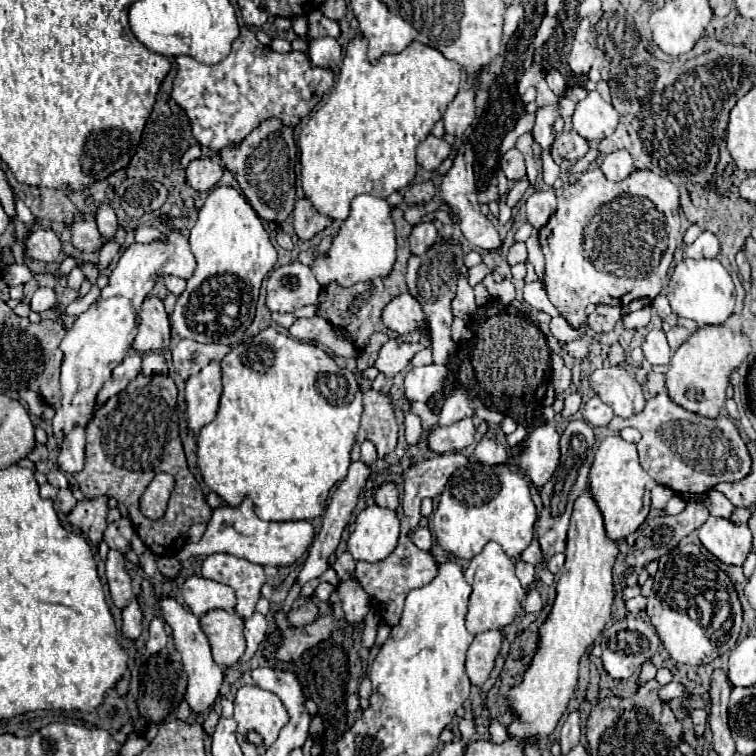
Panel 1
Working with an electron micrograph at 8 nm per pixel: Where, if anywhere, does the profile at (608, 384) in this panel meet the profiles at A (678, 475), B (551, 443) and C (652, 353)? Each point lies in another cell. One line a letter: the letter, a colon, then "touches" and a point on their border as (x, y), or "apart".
A: touches (635, 413)
B: apart
C: apart

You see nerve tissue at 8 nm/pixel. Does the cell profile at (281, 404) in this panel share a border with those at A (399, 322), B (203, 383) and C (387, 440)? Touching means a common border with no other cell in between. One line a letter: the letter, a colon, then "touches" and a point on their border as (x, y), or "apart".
A: apart
B: touches (219, 399)
C: touches (360, 418)

